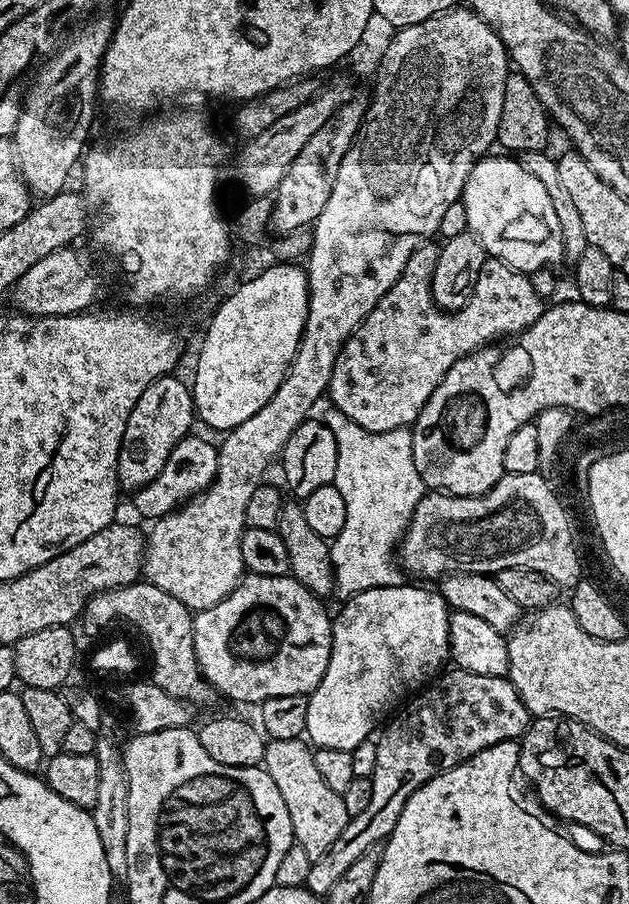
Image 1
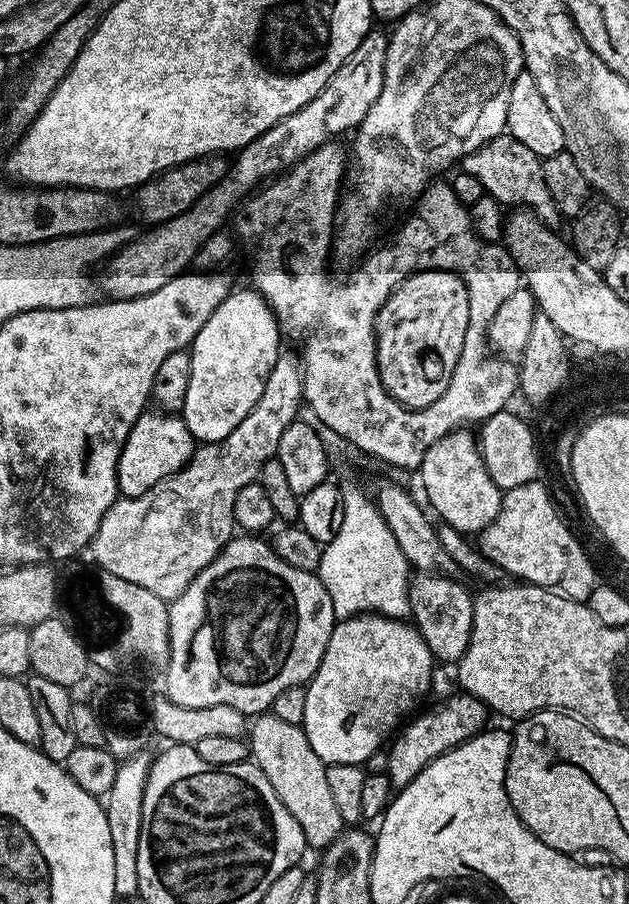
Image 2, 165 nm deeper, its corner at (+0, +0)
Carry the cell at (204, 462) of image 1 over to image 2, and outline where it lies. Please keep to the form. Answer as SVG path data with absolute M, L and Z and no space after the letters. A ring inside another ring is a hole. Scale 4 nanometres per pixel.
M146 410L134 422L118 458L118 486L120 496L141 496L158 482L179 472L185 464L192 461L197 441L192 439L183 415L169 414L163 410Z

